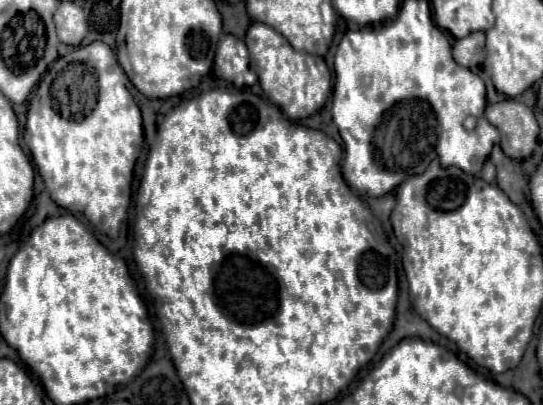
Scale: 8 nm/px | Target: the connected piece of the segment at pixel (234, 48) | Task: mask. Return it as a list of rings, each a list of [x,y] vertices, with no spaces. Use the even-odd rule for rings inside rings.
[[[235,35],[221,37],[215,57],[215,73],[239,89],[251,87],[257,81],[257,73],[251,65],[247,47]]]

